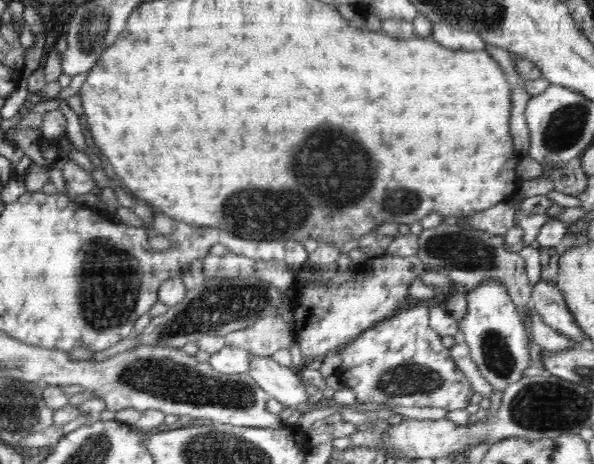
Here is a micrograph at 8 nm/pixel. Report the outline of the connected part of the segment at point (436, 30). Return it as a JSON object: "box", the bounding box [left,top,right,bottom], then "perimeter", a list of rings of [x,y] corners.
{"box":[430,23,487,50],"perimeter":[[[435,23],[430,36],[440,45],[453,50],[484,50],[487,44],[479,33],[460,28],[458,24]]]}

